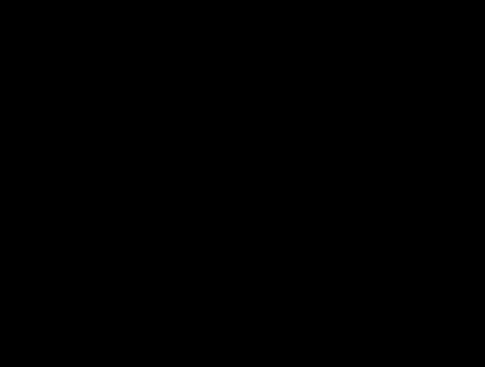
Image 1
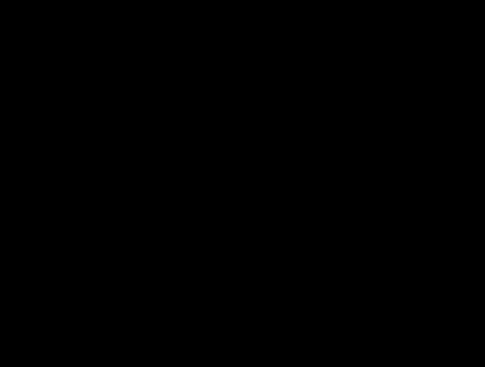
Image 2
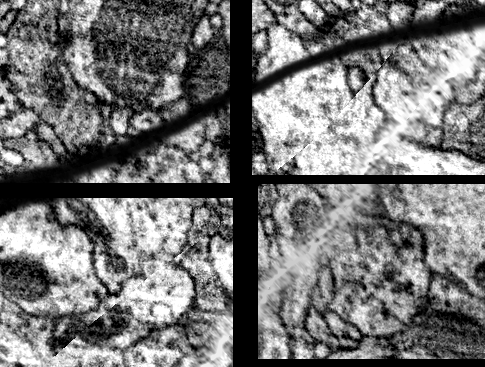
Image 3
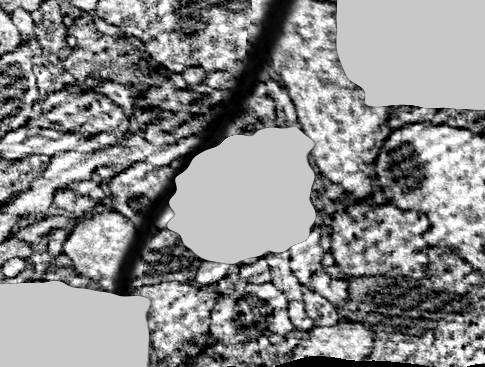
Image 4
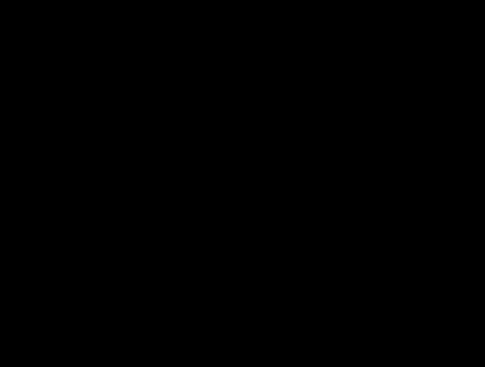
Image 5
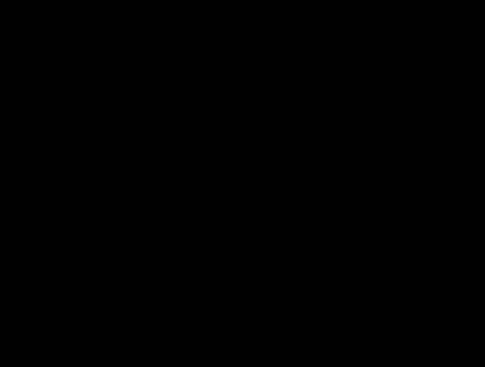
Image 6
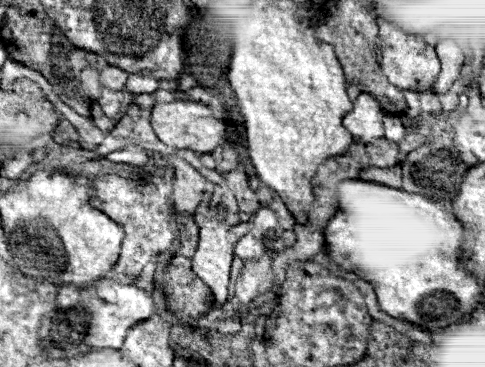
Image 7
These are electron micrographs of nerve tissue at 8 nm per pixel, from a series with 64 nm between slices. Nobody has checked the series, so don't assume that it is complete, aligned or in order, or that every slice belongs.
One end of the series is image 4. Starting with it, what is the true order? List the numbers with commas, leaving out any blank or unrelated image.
4, 3, 7

